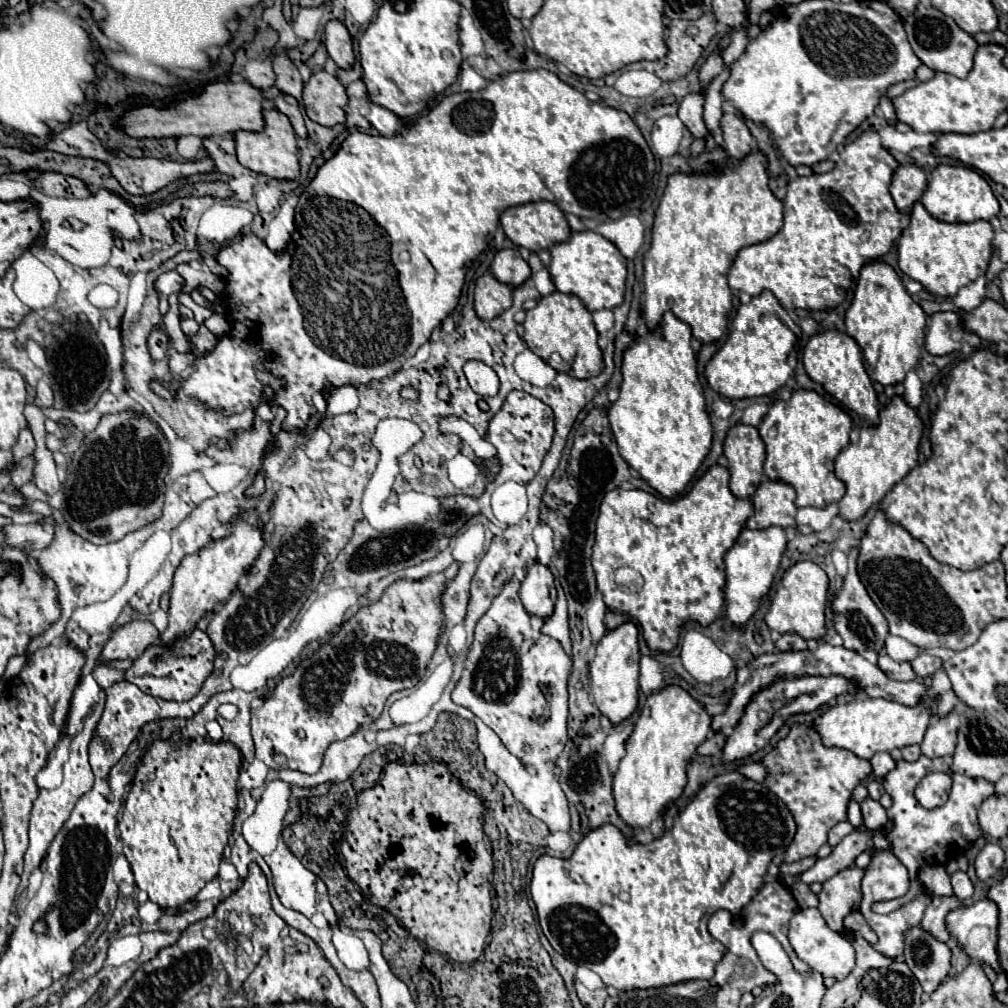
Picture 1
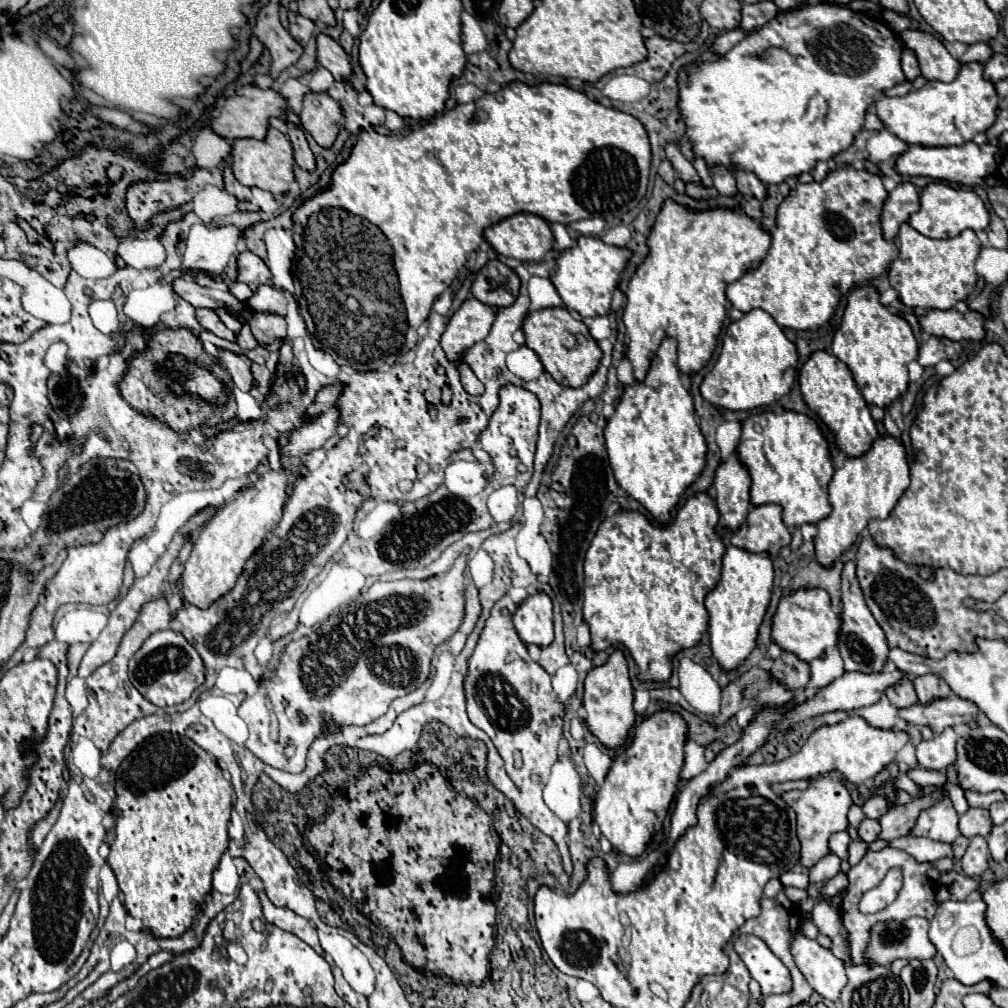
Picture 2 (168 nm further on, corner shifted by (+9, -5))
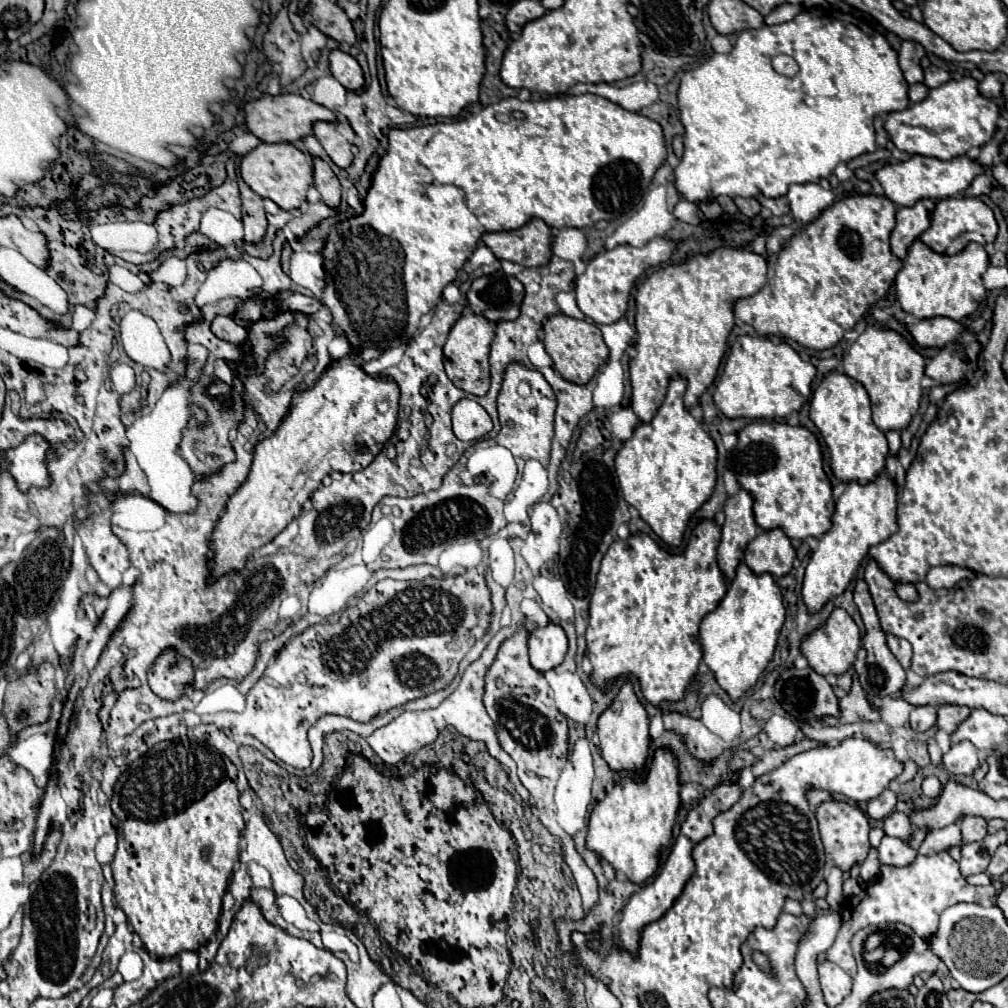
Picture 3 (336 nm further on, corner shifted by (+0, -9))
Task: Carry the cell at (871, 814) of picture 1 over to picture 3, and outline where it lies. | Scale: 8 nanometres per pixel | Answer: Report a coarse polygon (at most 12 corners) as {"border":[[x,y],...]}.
{"border":[[883,836],[879,860],[889,866],[907,866],[917,850],[903,840]]}

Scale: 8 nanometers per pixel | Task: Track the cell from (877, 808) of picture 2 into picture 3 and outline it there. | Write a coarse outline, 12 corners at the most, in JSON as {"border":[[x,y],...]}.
{"border":[[903,812],[889,814],[881,826],[887,836],[907,840],[913,834]]}

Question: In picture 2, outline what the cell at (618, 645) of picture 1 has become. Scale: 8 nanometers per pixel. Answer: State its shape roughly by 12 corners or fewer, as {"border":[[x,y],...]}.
{"border":[[616,650],[584,682],[586,726],[604,748],[634,726],[628,664]]}

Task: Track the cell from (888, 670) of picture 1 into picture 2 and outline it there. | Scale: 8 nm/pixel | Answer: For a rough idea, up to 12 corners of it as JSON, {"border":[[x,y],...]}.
{"border":[[910,680],[888,688],[890,704],[910,708],[918,702]]}

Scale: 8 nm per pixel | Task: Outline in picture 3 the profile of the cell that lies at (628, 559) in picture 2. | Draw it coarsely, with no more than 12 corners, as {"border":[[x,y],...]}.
{"border":[[721,528],[617,538],[589,604],[599,688],[681,700],[723,600]]}

